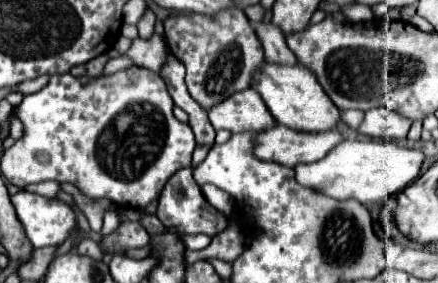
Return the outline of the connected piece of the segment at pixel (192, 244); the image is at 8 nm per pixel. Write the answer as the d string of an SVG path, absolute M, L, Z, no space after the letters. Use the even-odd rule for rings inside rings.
M185 235L183 241L185 241L187 249L205 249L211 243L211 237L207 237L207 235Z

